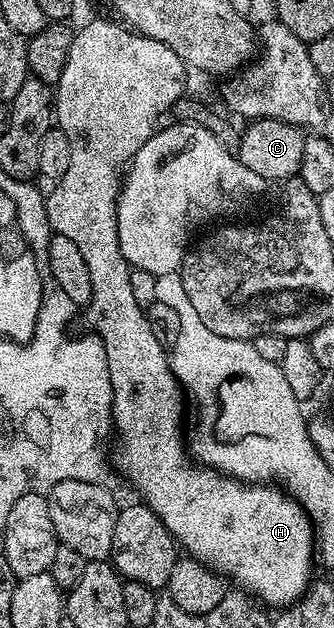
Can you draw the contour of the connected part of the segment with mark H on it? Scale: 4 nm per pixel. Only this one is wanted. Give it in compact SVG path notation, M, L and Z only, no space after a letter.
M97 18L94 22L87 23L82 30L78 29L74 33L71 52L67 52L67 62L63 64L63 72L59 76L57 83L55 83L55 126L56 129L63 132L63 136L67 136L67 140L71 144L71 164L67 164L67 172L63 172L63 176L56 179L54 186L57 187L50 194L47 194L45 198L45 215L47 216L50 227L56 233L70 239L79 248L79 253L83 255L83 261L87 264L87 272L91 272L91 300L84 314L86 313L85 318L89 321L91 328L89 330L96 337L103 340L103 348L107 352L107 368L111 376L109 387L113 390L111 426L114 431L117 429L121 433L117 438L118 463L116 462L116 465L119 467L119 470L119 465L121 465L122 472L137 485L138 492L145 497L142 498L144 505L150 506L155 512L155 516L159 516L159 520L163 520L163 524L169 530L169 535L176 538L178 547L188 557L196 558L197 561L209 567L210 570L216 570L218 574L224 576L226 579L232 580L234 578L237 581L234 583L240 589L248 592L254 599L260 600L266 607L277 606L276 608L284 608L291 606L311 585L309 573L313 570L313 562L315 566L315 527L312 519L309 518L308 513L301 506L300 502L286 493L280 485L241 482L237 478L229 477L228 474L222 474L210 467L195 464L190 451L187 449L186 439L185 442L181 439L181 413L185 410L185 402L187 406L186 395L183 393L181 383L177 381L176 376L172 372L167 351L159 344L159 340L155 340L155 336L151 332L148 313L139 308L139 304L135 301L135 296L131 292L131 276L129 275L131 267L129 261L125 259L123 252L119 248L119 232L117 231L119 175L122 173L126 163L137 153L137 150L143 148L143 144L147 144L150 136L157 133L159 123L162 121L160 118L164 114L168 115L172 111L173 105L186 93L185 73L187 73L187 67L182 58L175 56L175 52L171 52L171 48L167 48L167 44L159 44L159 40L151 40L147 36L129 29L128 26L122 24L120 21L112 21L104 22L103 19Z

